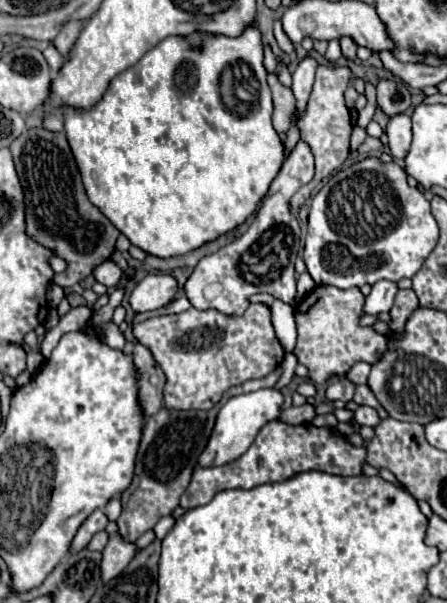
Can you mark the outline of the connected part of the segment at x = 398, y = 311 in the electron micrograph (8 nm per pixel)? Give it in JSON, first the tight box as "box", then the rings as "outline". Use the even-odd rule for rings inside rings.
{"box":[389,289,419,331],"outline":[[[405,289],[405,291],[399,291],[395,295],[395,305],[391,309],[391,317],[393,321],[389,323],[393,331],[401,331],[407,317],[419,307],[419,301],[417,301],[417,295],[413,293],[413,289]]]}

